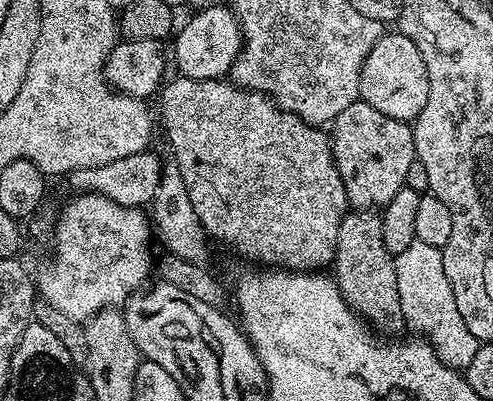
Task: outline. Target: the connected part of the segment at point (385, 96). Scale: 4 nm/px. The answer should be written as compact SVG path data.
M382 33L363 64L360 101L371 104L371 108L379 108L383 116L412 124L419 112L423 112L428 95L427 64L423 64L419 48L415 48L415 44L411 44L409 37L403 33Z

